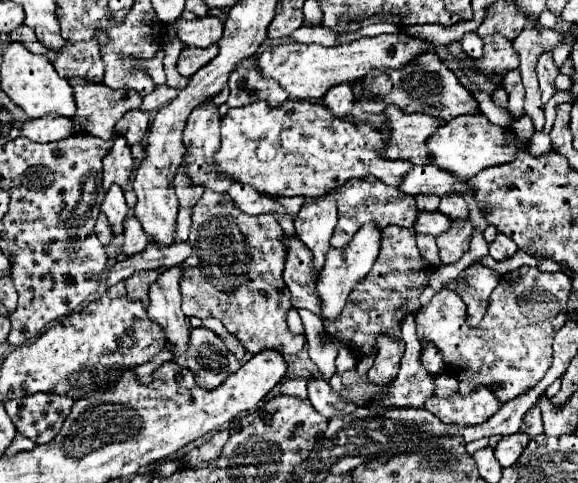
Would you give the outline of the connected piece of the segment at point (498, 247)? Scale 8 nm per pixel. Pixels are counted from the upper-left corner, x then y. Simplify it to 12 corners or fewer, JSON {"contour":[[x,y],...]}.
{"contour":[[496,235],[490,243],[490,257],[508,259],[518,251],[510,237]]}

